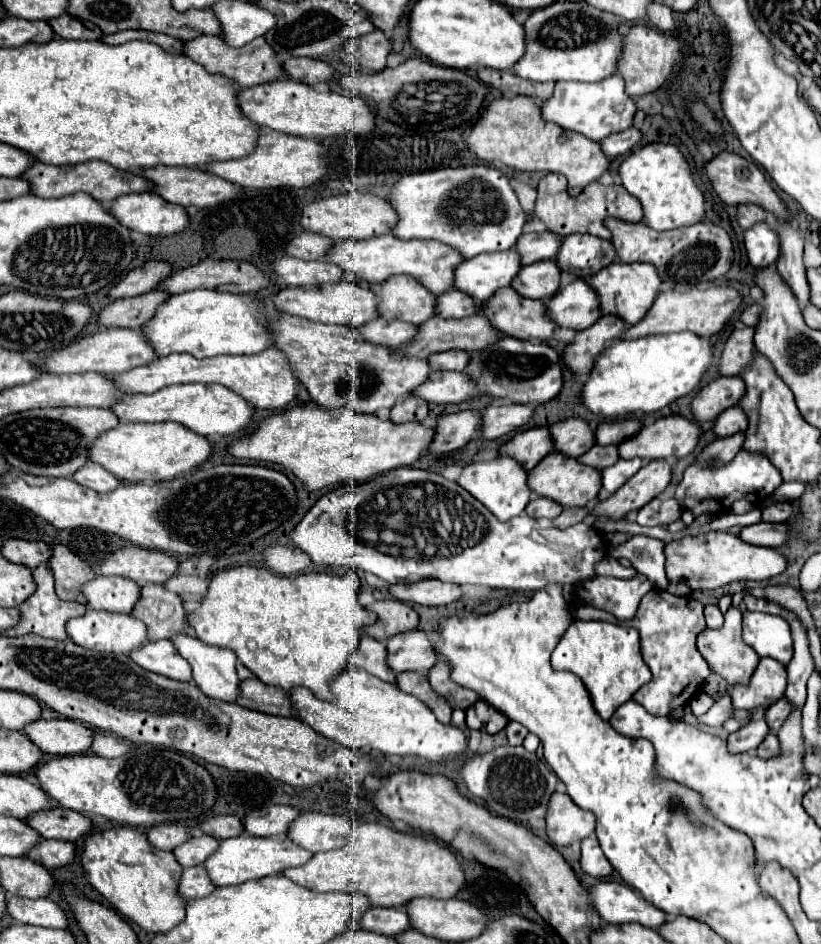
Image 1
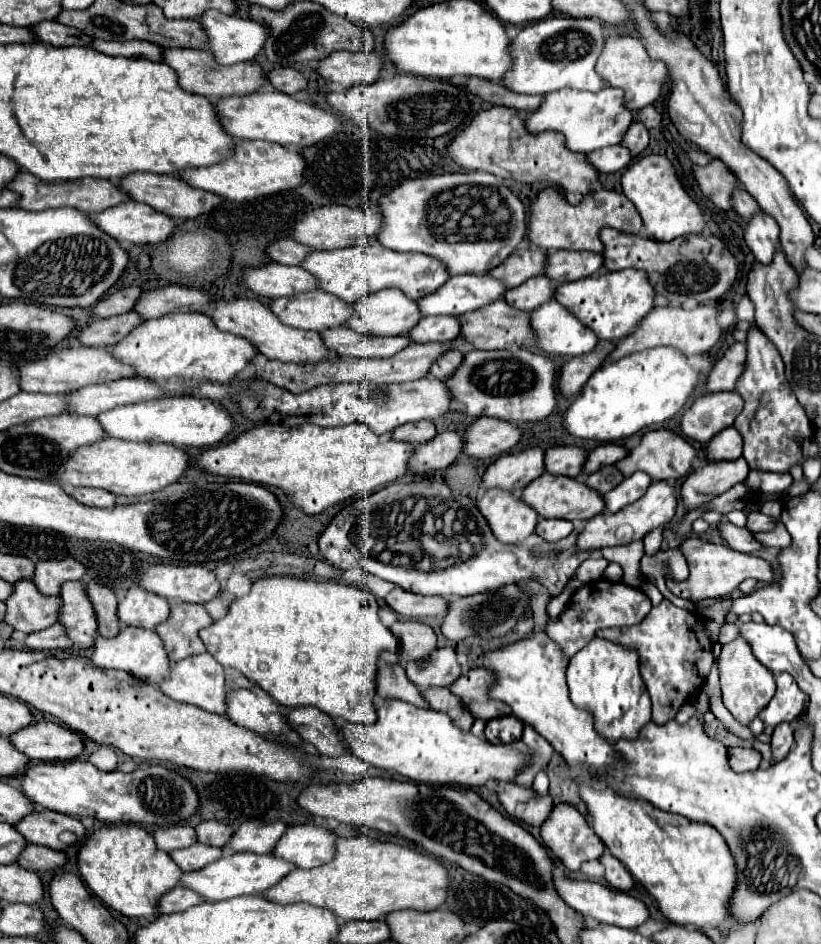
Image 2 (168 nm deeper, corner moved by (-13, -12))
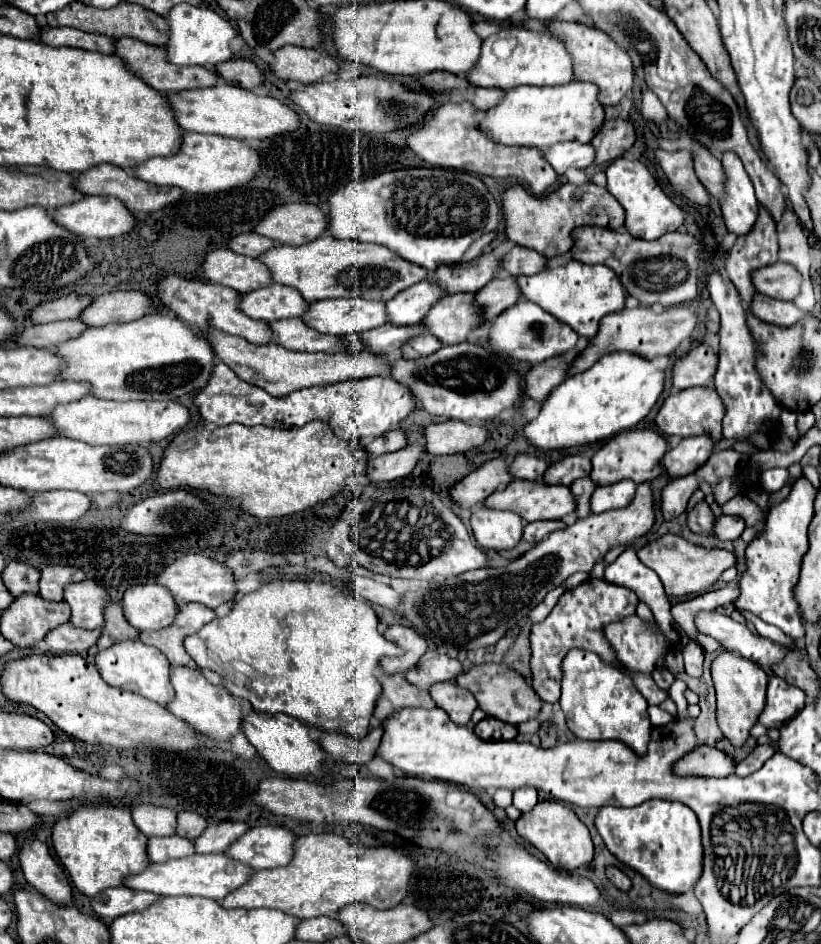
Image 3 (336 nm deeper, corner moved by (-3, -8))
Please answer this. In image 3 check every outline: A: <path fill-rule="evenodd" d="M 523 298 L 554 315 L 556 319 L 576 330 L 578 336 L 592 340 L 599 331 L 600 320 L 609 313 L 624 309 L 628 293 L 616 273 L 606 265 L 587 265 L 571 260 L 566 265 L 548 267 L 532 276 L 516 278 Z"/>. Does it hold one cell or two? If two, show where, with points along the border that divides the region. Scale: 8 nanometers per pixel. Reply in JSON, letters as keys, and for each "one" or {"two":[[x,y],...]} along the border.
{"A":"one"}

